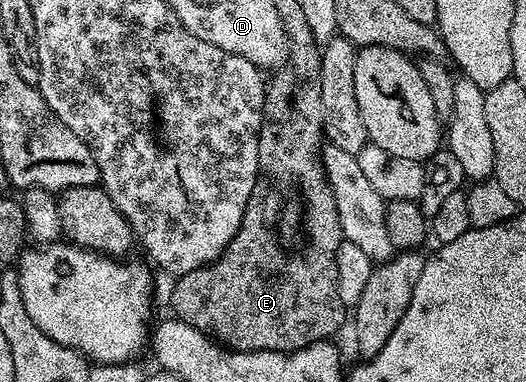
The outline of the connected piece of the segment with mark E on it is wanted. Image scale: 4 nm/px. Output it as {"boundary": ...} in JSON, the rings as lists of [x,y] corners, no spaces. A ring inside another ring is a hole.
{"boundary":[[[269,154],[257,155],[257,179],[253,185],[251,196],[247,200],[247,204],[243,208],[243,220],[239,224],[239,228],[235,232],[233,239],[227,244],[227,248],[213,261],[208,262],[206,266],[195,268],[191,272],[180,275],[176,279],[177,282],[173,286],[173,291],[169,294],[169,302],[173,305],[172,313],[180,322],[187,323],[191,328],[195,328],[199,332],[203,332],[214,342],[230,349],[230,350],[274,350],[280,354],[290,354],[293,350],[302,350],[316,342],[323,342],[332,339],[333,333],[340,328],[341,325],[346,325],[347,308],[340,302],[339,292],[337,291],[337,274],[336,274],[336,250],[337,246],[342,241],[341,225],[339,224],[339,216],[335,204],[325,198],[325,194],[313,194],[313,209],[304,209],[303,216],[305,217],[305,230],[309,233],[309,243],[305,246],[305,251],[302,254],[288,254],[281,247],[281,242],[277,239],[277,217],[281,214],[281,209],[285,206],[285,197],[300,187],[301,180],[305,178],[305,162],[301,162],[301,166],[297,166],[297,162],[289,162],[289,158],[269,158]]]}

